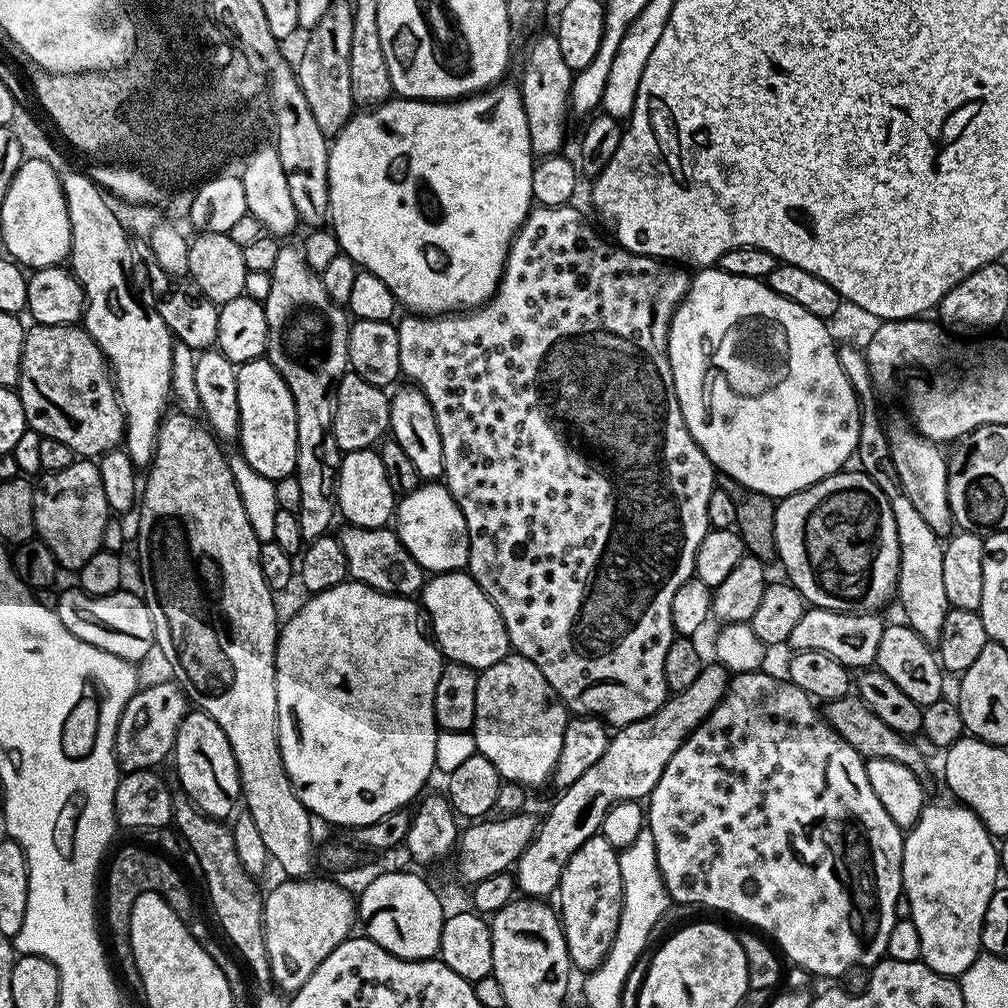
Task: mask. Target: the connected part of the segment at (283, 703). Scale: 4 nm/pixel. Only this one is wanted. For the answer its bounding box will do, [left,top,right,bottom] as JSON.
[276,578,445,829]

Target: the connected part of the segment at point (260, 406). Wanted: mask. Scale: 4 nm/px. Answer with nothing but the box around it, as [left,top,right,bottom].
[238,358,298,482]

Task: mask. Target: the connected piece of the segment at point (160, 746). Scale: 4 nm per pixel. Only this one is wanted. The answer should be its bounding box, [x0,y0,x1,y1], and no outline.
[116,682,190,773]

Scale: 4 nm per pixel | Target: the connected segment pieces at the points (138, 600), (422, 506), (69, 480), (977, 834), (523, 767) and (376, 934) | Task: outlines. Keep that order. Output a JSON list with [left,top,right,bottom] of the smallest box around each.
[[54,586,156,662],[394,482,468,573],[36,458,110,570],[900,802,1001,978],[472,654,570,790],[358,872,446,960]]

